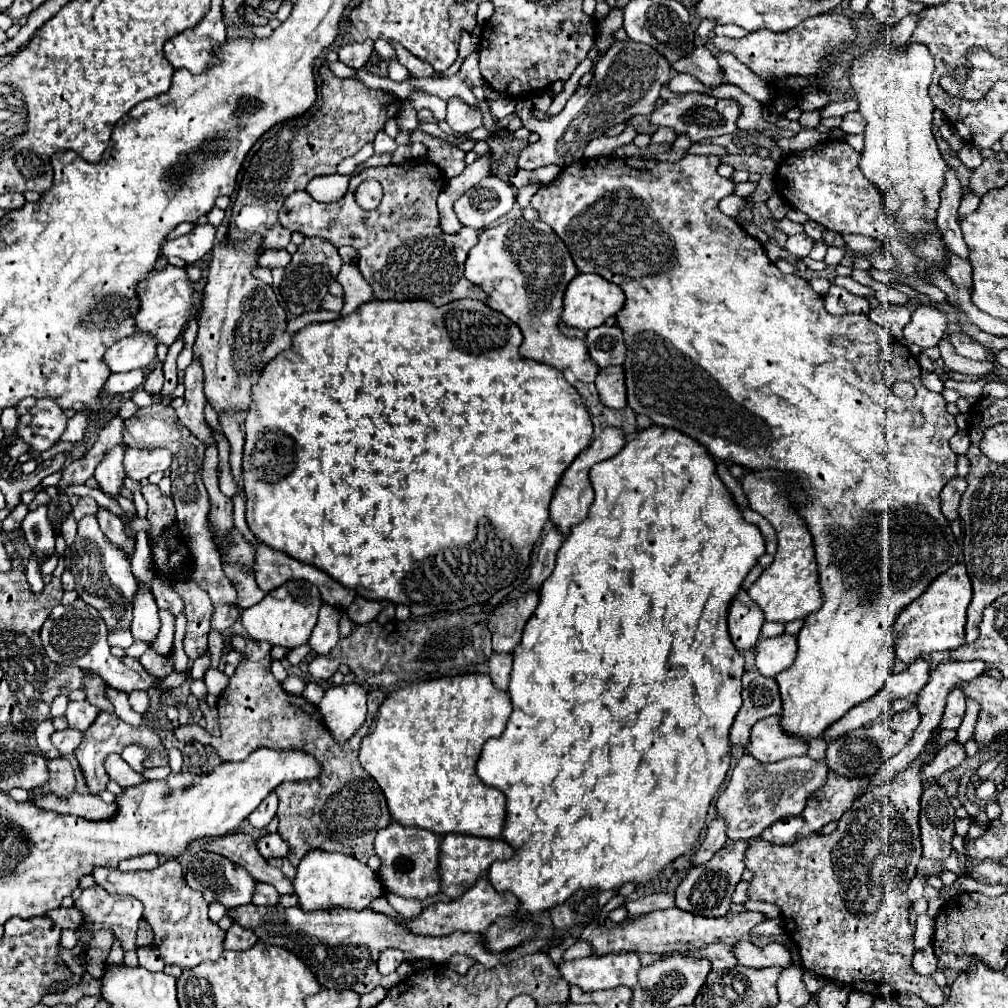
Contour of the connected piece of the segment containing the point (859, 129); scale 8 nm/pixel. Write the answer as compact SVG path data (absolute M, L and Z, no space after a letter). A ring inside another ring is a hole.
M850 112L842 118L842 126L840 126L846 134L862 134L866 128L866 118L860 112Z

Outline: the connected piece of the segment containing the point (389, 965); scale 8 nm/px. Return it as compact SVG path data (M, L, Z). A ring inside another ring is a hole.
M394 948L390 950L384 950L380 954L380 960L378 960L378 972L380 974L390 974L390 972L396 972L396 968L406 960L404 952L398 952Z

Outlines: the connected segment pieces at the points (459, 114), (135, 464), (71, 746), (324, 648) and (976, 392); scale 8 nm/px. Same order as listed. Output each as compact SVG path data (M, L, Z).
M452 98L452 100L448 100L446 124L458 134L468 134L482 126L482 112L478 112L478 108L474 108L474 106L464 104L458 98Z
M126 448L124 470L136 482L146 480L154 472L168 470L170 464L172 464L172 456L170 456L170 452L166 452L166 448L162 448L162 450L158 450L158 448L156 450Z
M66 728L62 732L54 732L52 734L52 744L60 750L62 756L72 754L78 748L80 742L82 742L82 732L72 730L72 728Z
M322 604L318 624L316 624L316 628L308 640L308 646L316 654L328 654L336 646L336 642L338 642L338 620L340 620L338 608L330 606L330 604Z
M948 380L946 382L946 388L954 388L962 394L968 394L968 396L980 396L982 394L982 388L984 388L986 380L972 380L972 382L954 382L954 380Z

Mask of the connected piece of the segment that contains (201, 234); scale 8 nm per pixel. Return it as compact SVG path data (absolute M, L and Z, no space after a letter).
M196 224L190 234L184 234L180 238L168 240L162 246L162 254L166 258L178 256L186 264L194 264L194 262L198 262L202 256L206 256L212 250L214 236L216 236L216 228L212 224L204 224L204 226Z

